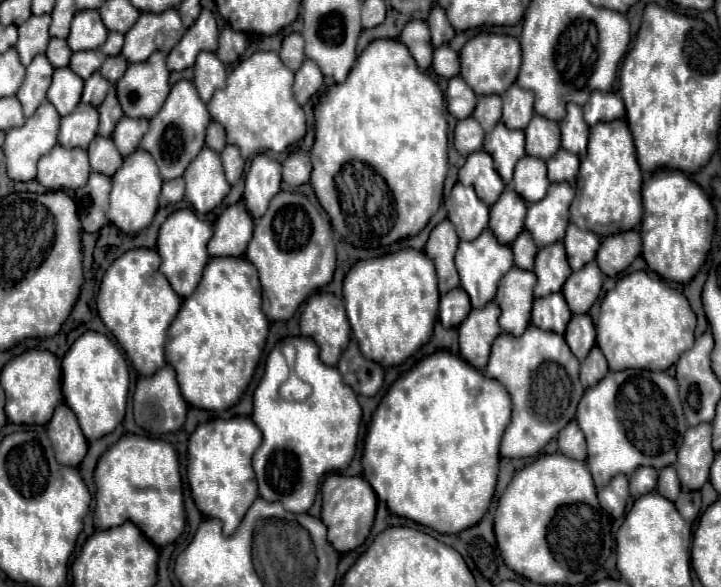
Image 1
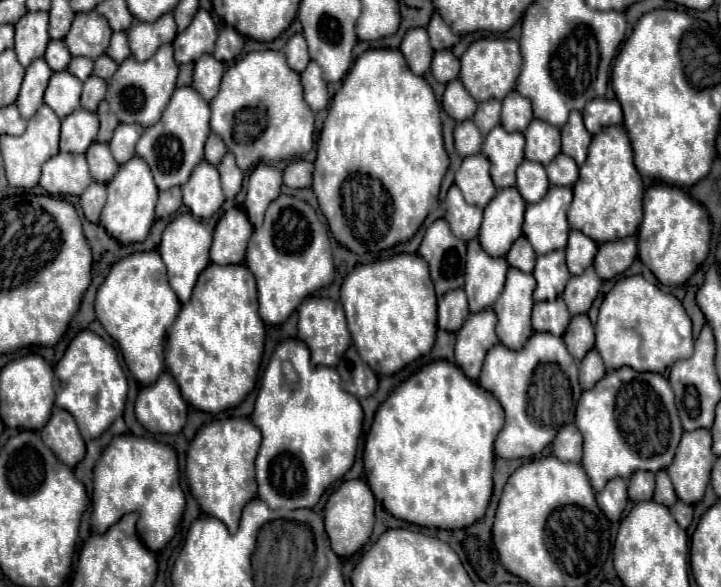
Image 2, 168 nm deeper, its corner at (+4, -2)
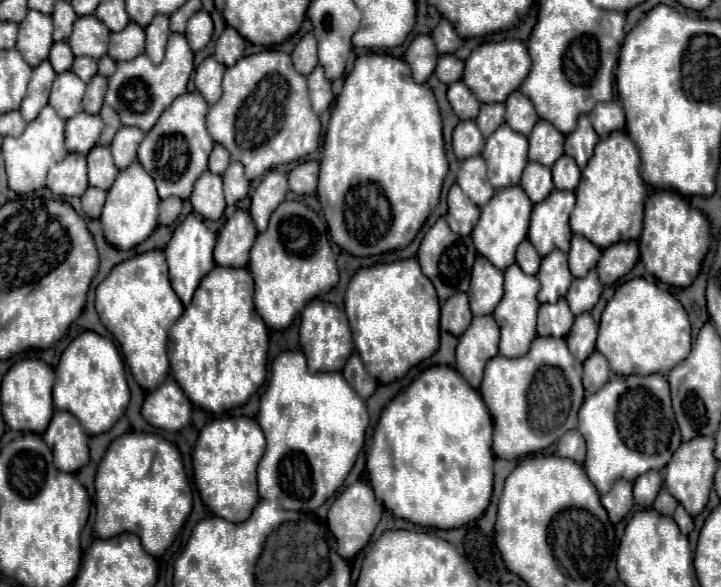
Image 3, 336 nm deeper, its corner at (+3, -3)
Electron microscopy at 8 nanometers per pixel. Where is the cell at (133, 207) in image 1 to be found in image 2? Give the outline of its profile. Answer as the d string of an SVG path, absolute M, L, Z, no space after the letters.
M129 159L123 167L119 167L115 179L107 183L107 203L105 203L105 229L117 239L121 245L145 241L149 229L155 221L155 203L157 203L157 187L151 179L151 169L143 159Z

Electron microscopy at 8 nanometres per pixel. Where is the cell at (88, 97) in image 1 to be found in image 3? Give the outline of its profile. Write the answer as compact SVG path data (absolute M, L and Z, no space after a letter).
M94 76L92 82L86 88L86 96L84 96L84 110L88 114L98 114L104 102L104 92L108 88L108 80L104 76Z

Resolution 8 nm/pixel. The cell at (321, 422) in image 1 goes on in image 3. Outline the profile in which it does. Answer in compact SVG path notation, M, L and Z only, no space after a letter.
M286 350L274 358L266 392L260 398L260 410L256 420L268 442L266 452L258 464L260 498L274 500L284 510L298 512L314 512L344 484L348 472L358 458L358 452L364 446L364 436L368 428L366 402L344 380L342 372L310 374L306 368L304 352L300 350Z

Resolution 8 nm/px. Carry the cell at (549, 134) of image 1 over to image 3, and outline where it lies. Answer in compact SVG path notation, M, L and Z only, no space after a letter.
M546 120L536 122L536 128L528 136L528 142L528 158L532 162L552 166L564 154L564 134Z

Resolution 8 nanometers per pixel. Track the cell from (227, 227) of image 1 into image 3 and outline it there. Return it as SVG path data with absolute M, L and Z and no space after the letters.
M236 210L218 232L214 260L218 266L246 266L256 238L256 226L246 210Z

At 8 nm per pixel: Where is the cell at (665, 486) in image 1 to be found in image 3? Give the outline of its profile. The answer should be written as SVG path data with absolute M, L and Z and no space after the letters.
M662 488L662 490L658 492L656 500L654 500L654 510L658 510L658 512L664 514L664 516L672 516L674 510L676 510L676 506L678 506L676 498L674 498L666 488Z

